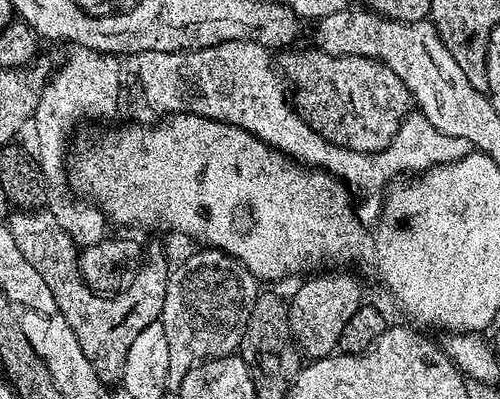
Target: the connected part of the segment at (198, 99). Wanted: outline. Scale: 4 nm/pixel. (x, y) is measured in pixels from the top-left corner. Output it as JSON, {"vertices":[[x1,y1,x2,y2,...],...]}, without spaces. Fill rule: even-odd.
{"vertices":[[232,40,210,48,198,48,192,52,143,52,139,56,139,61,141,61,141,92,145,95,146,102,155,111,161,112,157,114,193,112,196,116,221,120,224,124,234,124,253,133,264,144,269,144,302,165,313,170,324,170,344,182,350,189,358,188,359,191,366,192,369,197,359,204,359,215,365,222,376,221,380,217,383,200,380,195,378,197,373,195,381,191,384,193,394,181,401,178,396,178,396,176,401,176,404,172,420,174,426,172,428,168,434,168,437,164,450,164,452,160,462,160,471,152,468,140,455,138,451,134,435,130,435,126,431,126,431,122,420,114,406,116,400,130,395,134,395,138,378,152,356,152,339,144,331,143,297,113,296,107,287,95,286,81,279,75,274,61,271,59,270,49,250,40]]}

